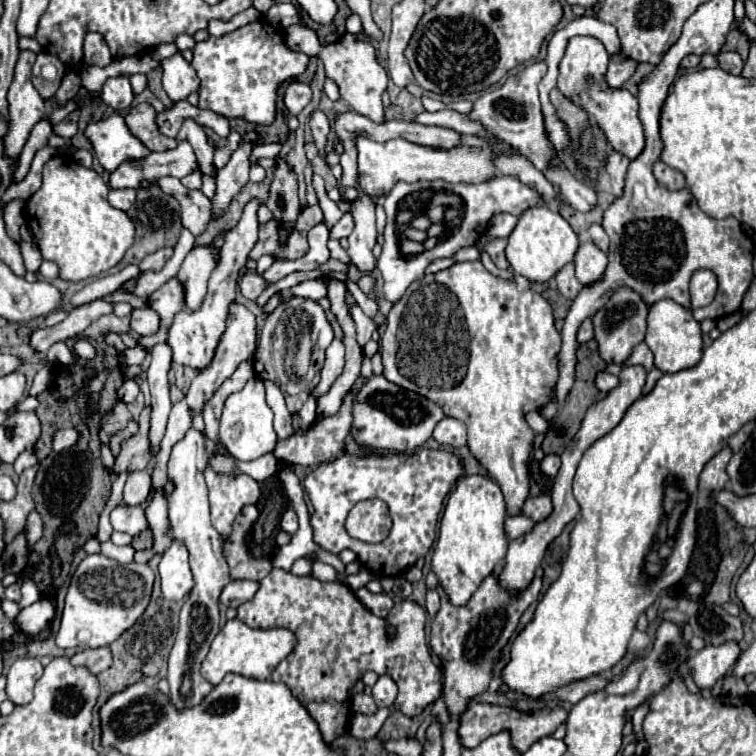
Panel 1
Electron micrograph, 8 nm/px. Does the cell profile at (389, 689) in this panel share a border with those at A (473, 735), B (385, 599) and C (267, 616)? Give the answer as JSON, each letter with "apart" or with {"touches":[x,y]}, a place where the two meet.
{"A":"apart","B":"apart","C":{"touches":[395,685]}}

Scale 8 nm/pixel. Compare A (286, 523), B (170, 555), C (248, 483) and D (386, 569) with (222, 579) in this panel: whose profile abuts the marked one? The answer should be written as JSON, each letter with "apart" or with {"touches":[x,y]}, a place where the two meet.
{"A":"apart","B":{"touches":[188,565]},"C":{"touches":[209,503]},"D":"apart"}

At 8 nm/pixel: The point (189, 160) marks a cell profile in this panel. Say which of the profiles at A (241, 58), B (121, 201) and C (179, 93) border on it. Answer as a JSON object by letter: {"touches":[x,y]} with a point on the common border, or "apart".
{"A":"apart","B":{"touches":[123,188]},"C":"apart"}

